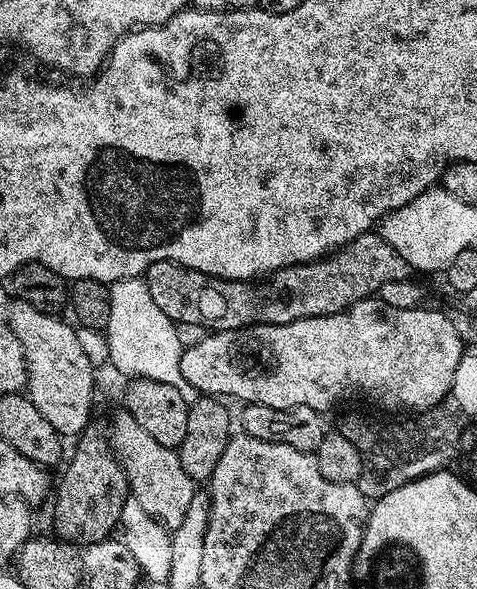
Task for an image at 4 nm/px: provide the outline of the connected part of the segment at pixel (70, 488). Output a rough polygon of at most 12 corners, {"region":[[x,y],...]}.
{"region":[[92,424],[57,478],[55,530],[108,541],[129,497],[108,435]]}

